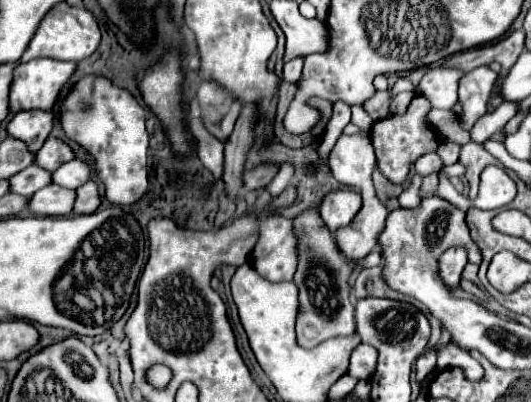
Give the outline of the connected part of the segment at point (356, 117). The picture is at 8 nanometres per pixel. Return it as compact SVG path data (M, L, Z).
M358 105L351 107L351 122L360 129L369 129L373 125L373 120L366 113L363 107L359 107Z

